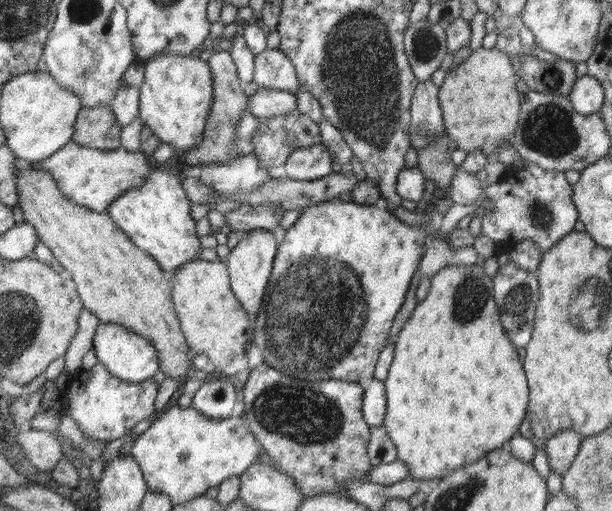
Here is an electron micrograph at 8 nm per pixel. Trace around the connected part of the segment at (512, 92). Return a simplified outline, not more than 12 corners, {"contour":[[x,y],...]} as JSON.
{"contour":[[481,46],[439,87],[447,136],[494,160],[520,95],[513,61]]}

